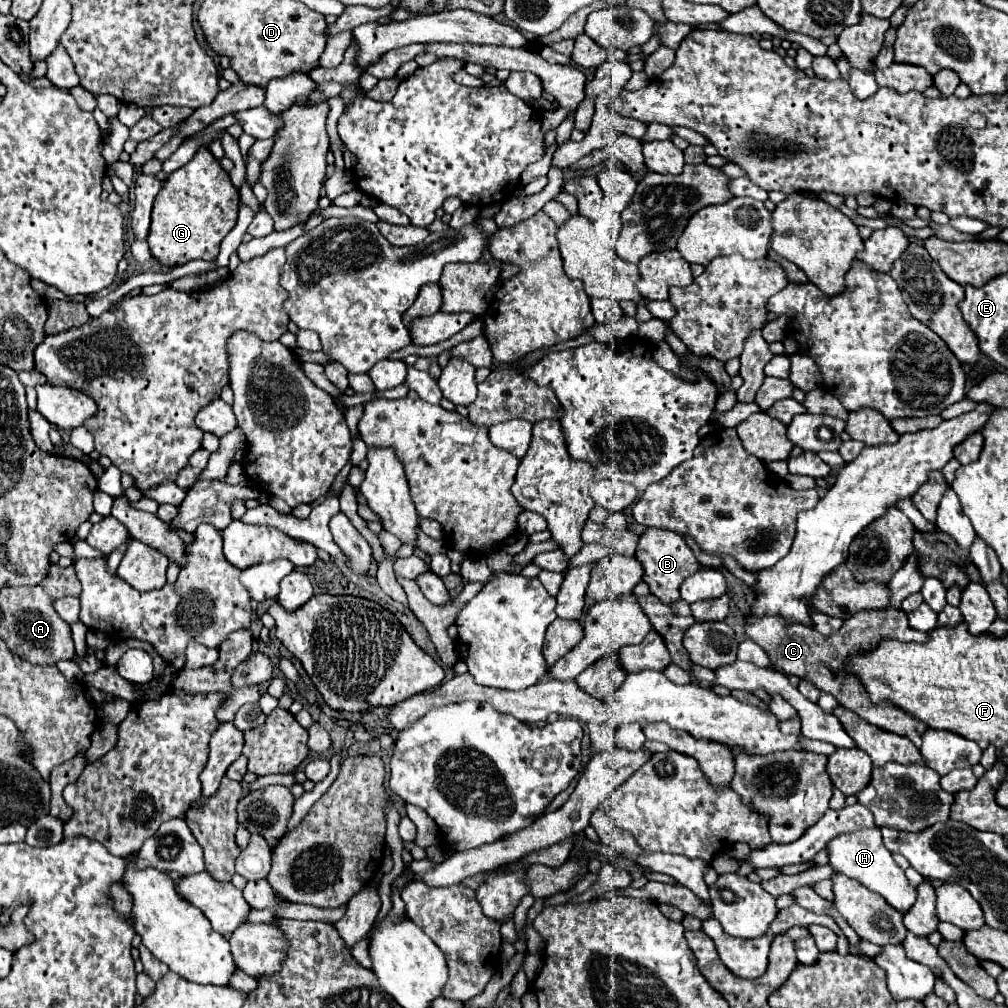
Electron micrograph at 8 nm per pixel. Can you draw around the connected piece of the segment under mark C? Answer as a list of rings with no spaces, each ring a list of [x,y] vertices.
[[[890,608],[870,610],[870,612],[864,610],[864,612],[848,618],[844,622],[844,626],[840,628],[840,632],[836,632],[832,636],[822,636],[820,632],[816,632],[812,628],[806,628],[806,626],[800,626],[800,624],[784,628],[782,620],[774,618],[774,616],[752,618],[750,622],[752,622],[752,626],[746,630],[748,638],[752,638],[756,644],[760,644],[768,652],[768,656],[772,658],[776,670],[780,670],[784,674],[796,674],[802,680],[814,682],[814,686],[818,686],[822,692],[830,692],[844,708],[850,708],[860,718],[868,720],[870,724],[876,724],[882,730],[906,736],[906,738],[910,738],[916,744],[916,748],[920,748],[922,734],[928,728],[924,722],[916,720],[914,716],[906,714],[904,710],[896,708],[894,704],[890,706],[890,702],[872,704],[870,698],[868,698],[868,694],[862,690],[862,686],[860,686],[860,682],[856,678],[852,678],[852,676],[850,678],[846,678],[846,676],[838,678],[838,676],[832,674],[832,672],[840,672],[842,670],[844,660],[846,660],[846,656],[852,650],[864,650],[868,646],[874,646],[884,636],[898,638],[902,642],[910,642],[910,640],[914,640],[914,642],[926,642],[928,640],[926,634],[922,634],[918,630],[912,630],[908,626],[906,612],[902,612],[902,610],[890,610]]]

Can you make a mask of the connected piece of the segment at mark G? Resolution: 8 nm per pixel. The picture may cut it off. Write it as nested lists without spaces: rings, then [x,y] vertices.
[[[206,146],[198,148],[196,156],[188,164],[166,178],[162,190],[154,198],[148,236],[152,256],[168,266],[186,264],[190,260],[216,260],[222,238],[236,224],[238,204],[238,190],[228,172],[220,166],[220,160],[216,160]]]

